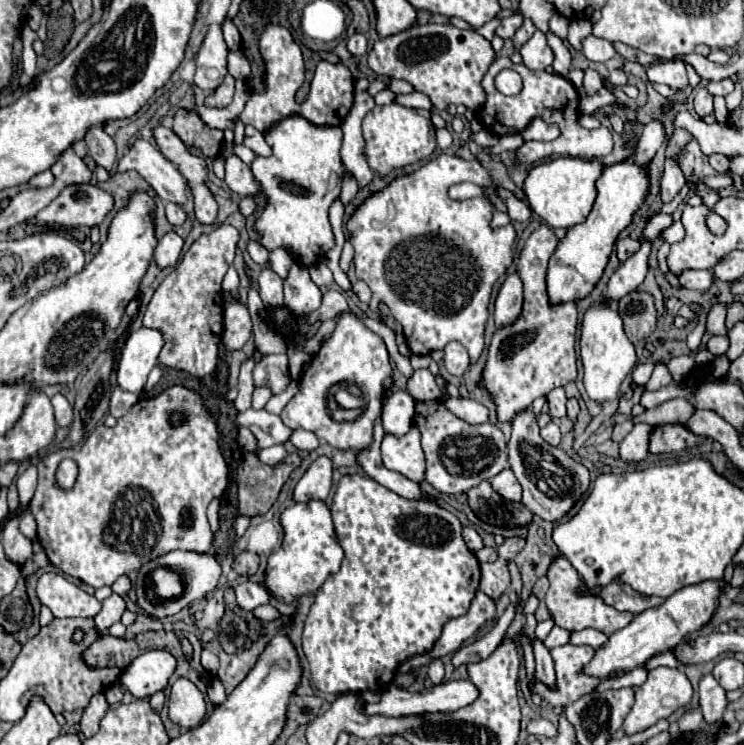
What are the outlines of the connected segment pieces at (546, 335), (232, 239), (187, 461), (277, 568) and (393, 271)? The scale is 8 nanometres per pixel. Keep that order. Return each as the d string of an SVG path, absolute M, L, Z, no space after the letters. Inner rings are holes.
M547 225L535 229L525 241L517 263L517 273L521 275L525 289L523 313L513 325L497 329L489 347L489 359L483 371L483 379L485 389L491 393L497 405L497 415L501 421L511 421L511 417L515 417L519 409L525 409L537 397L547 395L555 387L565 387L577 377L577 307L575 303L549 305L545 289L547 261L557 249L557 243L559 239Z
M219 225L211 233L201 235L153 293L145 309L143 327L163 333L165 345L159 353L161 365L185 371L197 379L215 371L223 335L221 279L233 263L237 241L239 233L231 225Z
M175 385L157 397L141 399L117 421L115 427L107 429L99 425L79 451L59 449L47 455L37 465L37 470L37 488L29 503L29 511L37 521L37 539L55 567L95 589L105 585L111 587L117 577L137 571L141 565L167 551L183 549L209 553L211 549L213 533L205 511L227 487L227 465L219 451L217 425L203 409L201 397L195 391ZM171 413L181 416L178 425L171 423ZM63 459L73 459L79 469L75 485L67 491L57 487L55 481L55 471Z
M319 499L307 503L293 503L291 507L287 507L281 513L281 529L283 529L283 543L269 557L265 587L273 597L291 603L301 595L315 593L323 585L323 581L339 569L343 549L337 541L331 511L325 505L325 501Z
M439 155L415 173L395 179L389 187L367 199L365 205L353 213L347 229L349 241L355 247L353 263L357 269L357 279L365 281L373 291L373 299L369 303L371 311L379 311L379 303L389 307L395 321L399 321L403 327L411 353L431 355L435 349L443 349L449 341L459 341L467 349L471 363L475 363L485 347L485 325L489 317L487 307L493 285L513 263L515 229L491 229L493 211L483 197L467 201L449 199L449 187L461 181L471 181L481 187L493 185L489 169L479 161L465 161L455 155Z

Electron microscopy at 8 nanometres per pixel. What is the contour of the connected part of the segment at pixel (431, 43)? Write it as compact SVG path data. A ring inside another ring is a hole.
M411 25L409 29L377 39L369 51L369 67L377 75L405 79L415 91L425 93L437 111L445 111L447 105L463 103L471 111L479 111L485 101L481 79L489 65L495 61L491 43L473 29L457 29L453 25Z

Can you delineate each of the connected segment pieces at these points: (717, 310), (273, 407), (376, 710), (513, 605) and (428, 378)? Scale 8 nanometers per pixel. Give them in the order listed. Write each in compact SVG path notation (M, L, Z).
M717 303L709 317L707 317L707 331L705 331L705 337L703 337L703 343L701 343L701 349L705 349L705 343L709 341L711 335L723 335L725 333L725 305L723 303Z
M292 377L292 382L289 387L281 392L279 395L273 395L265 405L265 410L270 413L280 414L285 405L292 399L292 397L300 391L300 385L298 383L299 379L295 381Z
M447 681L441 685L435 685L431 689L411 693L403 689L395 689L395 685L389 685L389 689L381 695L379 703L369 703L367 705L367 715L387 715L387 717L401 717L401 715L419 715L419 713L451 713L455 709L471 705L479 697L479 689L467 681Z
M511 601L511 603L507 605L505 613L499 617L499 621L497 621L497 625L493 627L493 631L489 631L487 635L483 635L483 637L477 639L475 643L469 643L469 645L461 647L461 649L455 653L453 663L455 663L455 665L461 665L461 663L471 665L471 663L479 663L479 661L483 661L483 659L487 659L487 657L497 649L497 645L503 641L503 635L505 635L505 631L509 629L511 621L515 619L517 609L519 609L519 601Z
M417 369L407 381L407 389L417 401L439 401L441 397L441 389L429 369Z

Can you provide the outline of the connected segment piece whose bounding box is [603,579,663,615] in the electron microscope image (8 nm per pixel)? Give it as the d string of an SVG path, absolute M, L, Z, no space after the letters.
M611 581L605 589L603 589L603 599L607 601L607 605L619 609L619 611L629 611L633 615L643 613L643 609L649 607L657 607L663 603L661 597L647 597L637 593L633 587L629 587L623 581Z

